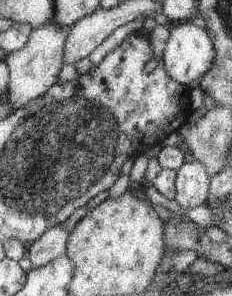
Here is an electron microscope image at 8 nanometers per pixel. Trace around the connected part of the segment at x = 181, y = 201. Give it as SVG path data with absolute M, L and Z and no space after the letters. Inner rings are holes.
M196 159L184 163L177 170L175 200L180 207L180 211L176 213L180 218L186 218L186 210L206 203L210 181L211 177L205 166Z

